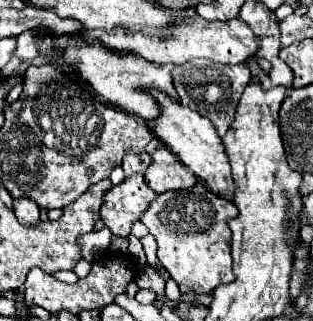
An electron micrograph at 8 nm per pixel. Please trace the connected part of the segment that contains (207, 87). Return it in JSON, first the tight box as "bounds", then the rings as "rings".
{"bounds":[171,59,251,137],"rings":[[[191,59],[183,65],[177,65],[173,69],[171,77],[173,77],[173,85],[177,89],[179,101],[183,105],[195,109],[203,117],[207,117],[215,125],[217,135],[223,137],[223,133],[227,133],[227,129],[233,123],[239,95],[251,81],[251,71],[247,69],[245,63],[243,65],[223,65],[223,63],[215,63],[209,59]]]}

